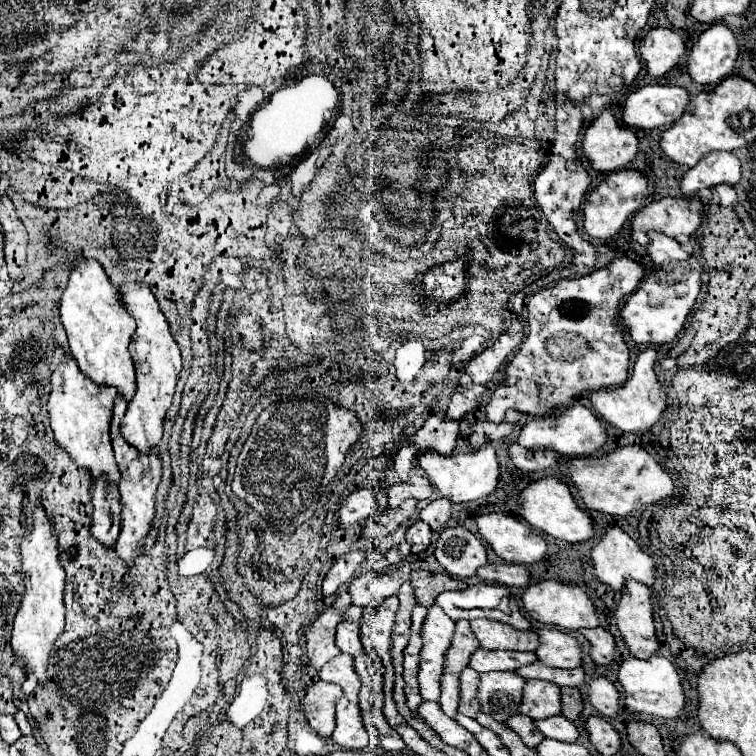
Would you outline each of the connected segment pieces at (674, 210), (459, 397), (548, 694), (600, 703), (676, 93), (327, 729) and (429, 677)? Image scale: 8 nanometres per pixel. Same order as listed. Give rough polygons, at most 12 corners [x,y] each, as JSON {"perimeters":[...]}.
{"perimeters":[[[661,198],[633,216],[631,236],[691,236],[703,218],[699,198]],[[463,380],[447,414],[461,420],[483,404],[487,386]],[[527,680],[521,712],[535,720],[561,714],[561,688]],[[607,678],[589,682],[591,704],[607,718],[619,710],[619,690]],[[643,86],[625,100],[631,128],[663,128],[683,116],[681,86]],[[315,682],[305,716],[319,736],[335,730],[337,684]],[[429,608],[423,624],[419,690],[439,700],[455,622]]]}

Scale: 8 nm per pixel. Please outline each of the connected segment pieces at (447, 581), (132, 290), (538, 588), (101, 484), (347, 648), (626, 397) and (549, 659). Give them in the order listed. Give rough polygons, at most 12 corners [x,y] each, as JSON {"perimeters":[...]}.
{"perimeters":[[[411,572],[417,602],[425,608],[447,590],[465,590],[449,574]],[[125,284],[137,392],[121,434],[159,448],[181,350],[149,286]],[[541,580],[523,594],[529,616],[563,630],[597,628],[577,586]],[[93,482],[91,536],[107,548],[121,532],[119,492]],[[349,606],[337,626],[337,646],[355,658],[363,682],[361,710],[369,724],[369,658],[361,642],[365,608]],[[657,352],[637,356],[623,386],[589,394],[623,432],[649,432],[667,408]],[[537,628],[537,656],[553,668],[579,668],[581,642],[557,628]]]}

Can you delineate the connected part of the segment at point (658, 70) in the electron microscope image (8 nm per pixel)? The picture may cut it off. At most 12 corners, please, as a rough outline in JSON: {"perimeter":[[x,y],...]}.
{"perimeter":[[671,28],[639,40],[649,74],[659,78],[683,58],[685,42]]}

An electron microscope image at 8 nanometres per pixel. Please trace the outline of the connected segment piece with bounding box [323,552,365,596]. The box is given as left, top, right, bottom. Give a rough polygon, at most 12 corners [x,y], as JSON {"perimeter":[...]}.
{"perimeter":[[345,554],[323,580],[335,596],[357,572],[365,554]]}

